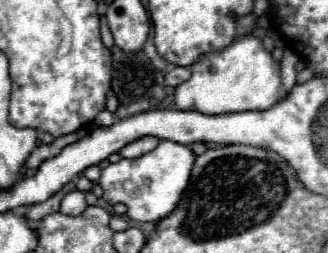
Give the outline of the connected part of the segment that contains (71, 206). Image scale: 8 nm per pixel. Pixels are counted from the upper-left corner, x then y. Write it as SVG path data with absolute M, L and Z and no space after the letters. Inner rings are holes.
M71 191L61 201L61 213L65 213L65 215L73 215L75 217L75 215L81 215L85 209L87 209L85 193L81 193L81 191Z

